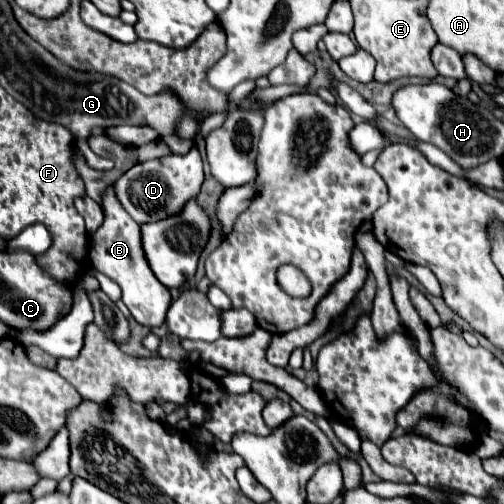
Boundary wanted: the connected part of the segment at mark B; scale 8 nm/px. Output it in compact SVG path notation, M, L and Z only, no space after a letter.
M108 186L106 194L102 194L102 210L104 210L104 222L90 240L90 260L98 272L106 274L122 288L122 302L126 304L126 308L130 310L132 318L138 324L150 328L160 326L166 320L172 296L168 288L156 280L144 258L140 226L126 214L126 210L122 210L122 204L114 194L114 186Z

